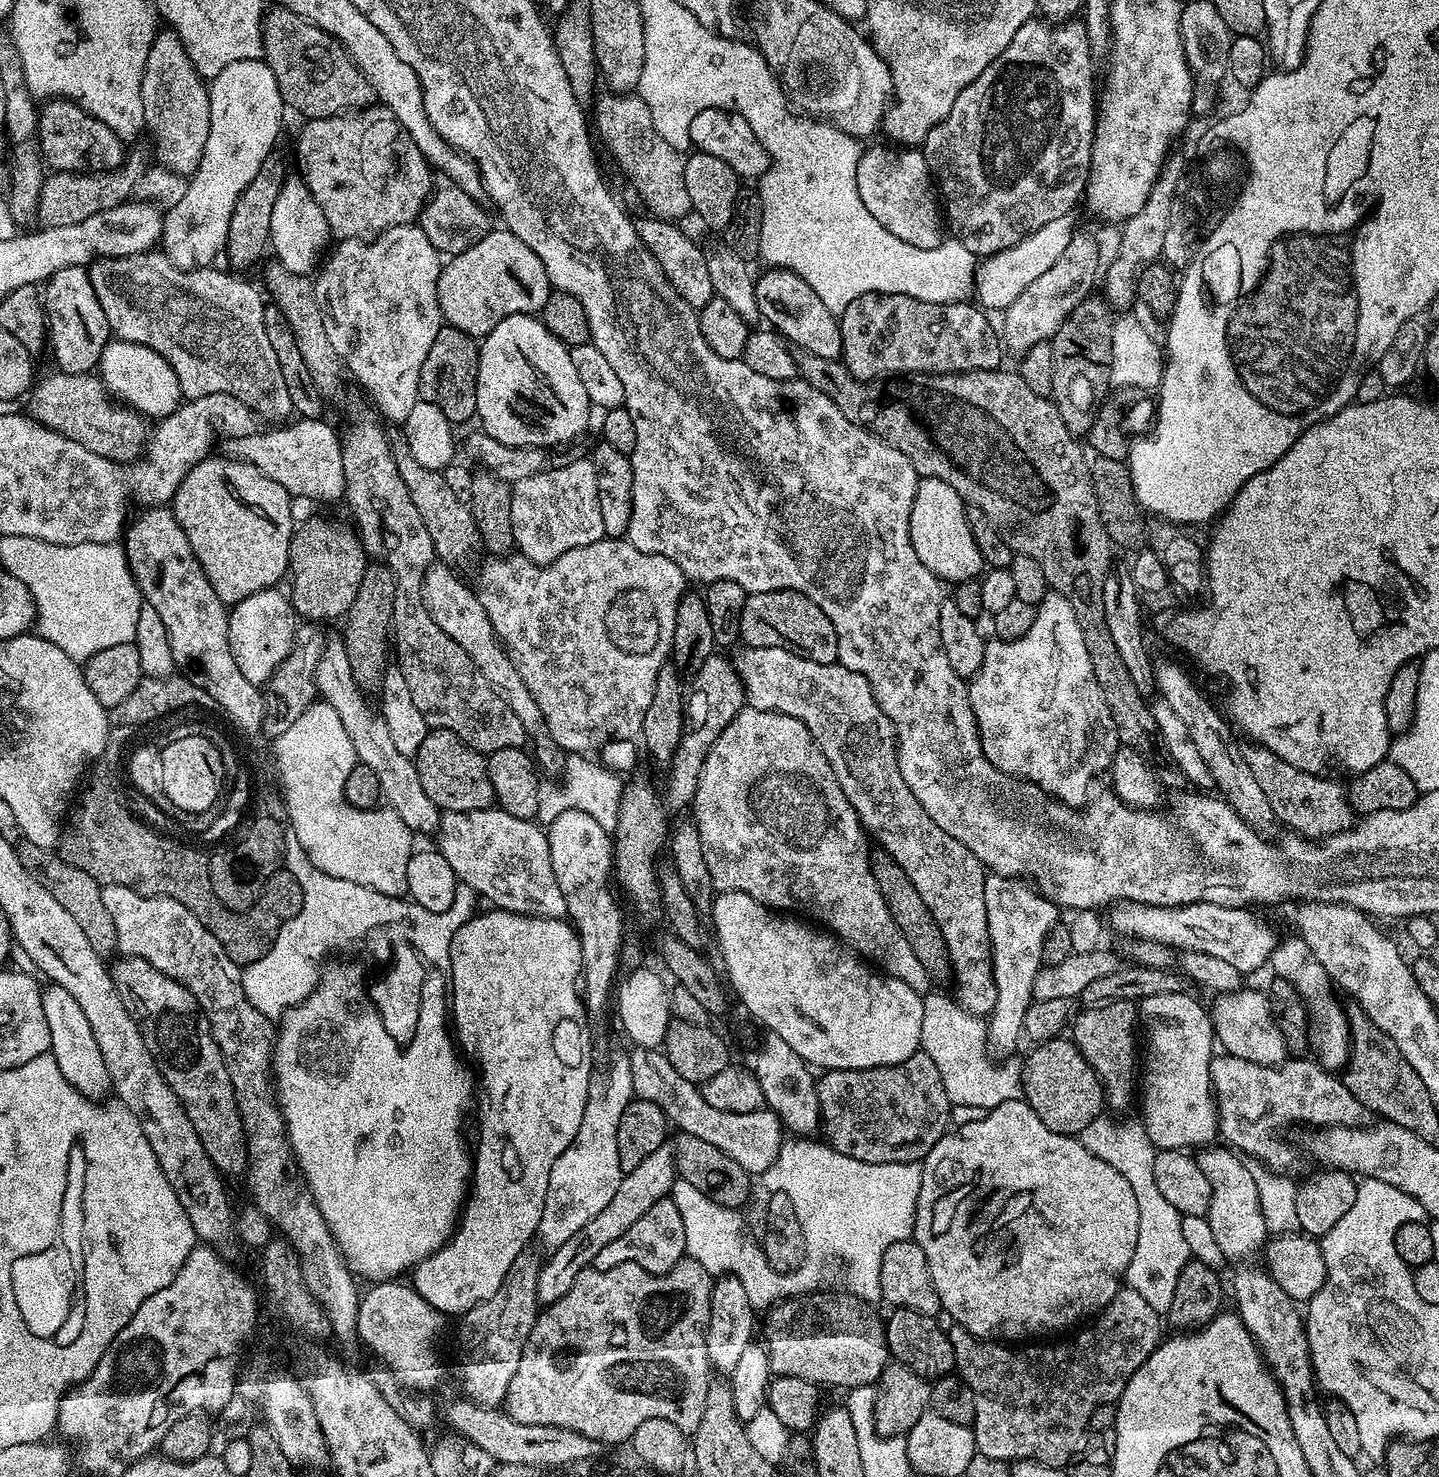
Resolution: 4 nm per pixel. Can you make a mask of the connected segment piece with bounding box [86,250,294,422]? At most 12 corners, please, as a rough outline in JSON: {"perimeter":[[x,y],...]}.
{"perimeter":[[163,251],[105,256],[90,286],[117,340],[193,400],[293,415],[261,289]]}

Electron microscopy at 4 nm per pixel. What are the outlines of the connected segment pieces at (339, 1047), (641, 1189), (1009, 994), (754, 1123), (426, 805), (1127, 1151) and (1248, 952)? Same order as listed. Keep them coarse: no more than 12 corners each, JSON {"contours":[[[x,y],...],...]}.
{"contours":[[[336,968],[274,1091],[349,1272],[448,1243],[474,1156],[449,1029],[396,1052]],[[668,1142],[625,1172],[594,1214],[541,1265],[547,1306],[622,1238],[677,1179]],[[984,881],[996,1001],[988,1046],[1022,1038],[1057,905],[1031,883]],[[633,1047],[633,1093],[749,1174],[778,1158],[771,1110],[714,1110],[663,1051]],[[343,639],[323,645],[319,699],[342,718],[357,761],[378,776],[387,807],[413,833],[442,813],[413,757],[350,674]],[[1102,1114],[1080,1132],[1138,1198],[1127,1287],[1175,1290],[1190,1259],[1182,1215],[1150,1166],[1143,1123]],[[1121,900],[1127,938],[1265,967],[1275,930],[1247,907],[1158,908]]]}

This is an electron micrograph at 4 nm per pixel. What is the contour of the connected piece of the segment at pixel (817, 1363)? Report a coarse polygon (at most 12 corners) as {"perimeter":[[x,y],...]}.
{"perimeter":[[847,1290],[767,1309],[772,1376],[843,1390],[890,1363],[885,1321]]}

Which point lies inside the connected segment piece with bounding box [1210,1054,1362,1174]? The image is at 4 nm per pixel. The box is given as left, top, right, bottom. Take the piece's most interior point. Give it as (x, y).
(1254, 1100)

